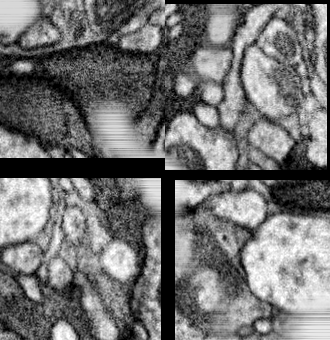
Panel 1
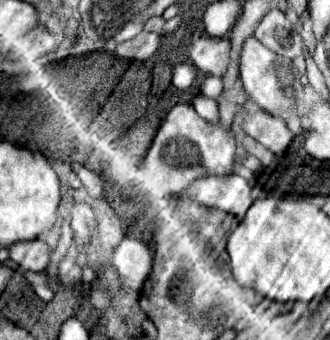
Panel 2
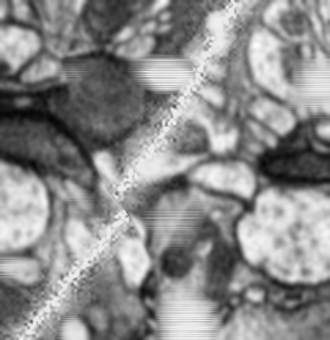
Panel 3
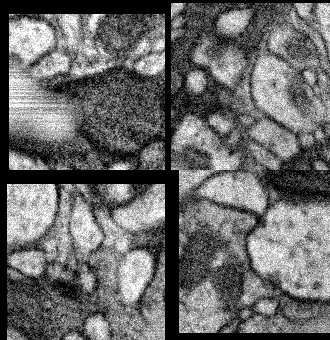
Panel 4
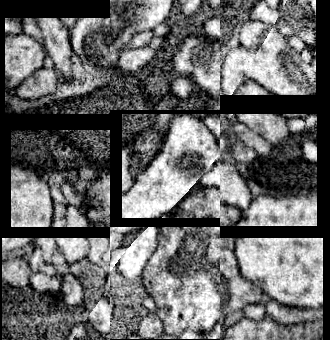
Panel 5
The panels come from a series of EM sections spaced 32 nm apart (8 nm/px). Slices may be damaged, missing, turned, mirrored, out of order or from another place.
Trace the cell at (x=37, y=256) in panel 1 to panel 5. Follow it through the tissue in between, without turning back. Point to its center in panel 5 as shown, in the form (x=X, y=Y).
(x=16, y=272)

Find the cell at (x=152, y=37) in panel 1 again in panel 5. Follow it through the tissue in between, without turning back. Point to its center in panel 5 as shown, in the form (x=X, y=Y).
(x=131, y=60)

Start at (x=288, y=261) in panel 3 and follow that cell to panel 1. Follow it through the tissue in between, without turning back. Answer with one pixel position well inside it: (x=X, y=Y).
(x=302, y=264)

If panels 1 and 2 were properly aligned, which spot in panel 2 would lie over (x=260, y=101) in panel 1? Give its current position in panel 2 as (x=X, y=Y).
(x=258, y=93)

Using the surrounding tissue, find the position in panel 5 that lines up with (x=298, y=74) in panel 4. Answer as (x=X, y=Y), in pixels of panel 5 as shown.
(x=286, y=39)

